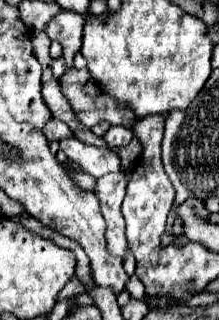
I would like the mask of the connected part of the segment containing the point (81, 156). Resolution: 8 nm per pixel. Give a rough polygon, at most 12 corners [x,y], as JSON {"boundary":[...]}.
{"boundary":[[75,137],[59,145],[69,163],[95,179],[121,169],[113,151]]}

